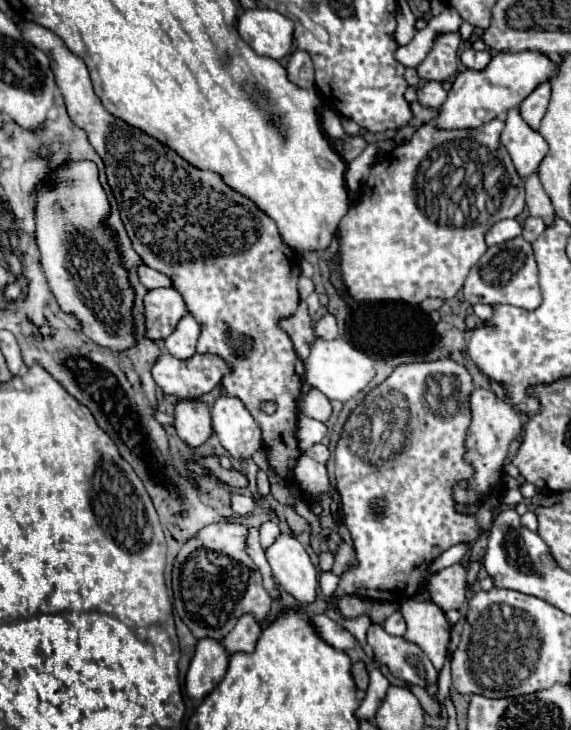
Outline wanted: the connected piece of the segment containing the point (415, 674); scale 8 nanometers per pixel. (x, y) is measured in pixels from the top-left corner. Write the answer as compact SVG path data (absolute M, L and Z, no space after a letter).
M372 624L368 628L368 642L374 650L376 660L380 664L386 664L396 678L422 688L438 682L440 672L418 646L406 642L404 638L386 634L378 624Z

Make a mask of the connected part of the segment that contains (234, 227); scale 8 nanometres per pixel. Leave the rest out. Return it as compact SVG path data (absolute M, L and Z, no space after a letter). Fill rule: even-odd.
M24 22L22 36L26 38L26 42L32 42L34 46L46 50L46 54L50 56L56 84L64 94L72 122L88 134L92 148L104 162L106 178L116 198L124 228L132 240L132 248L138 252L146 266L166 274L172 280L174 288L182 294L188 312L198 320L202 328L196 350L200 354L218 354L220 358L230 362L232 372L226 378L222 378L224 394L242 398L242 402L246 402L246 408L254 414L256 422L262 428L264 446L270 452L270 464L276 468L280 476L290 478L296 458L300 456L294 438L294 424L296 396L302 386L304 366L302 360L294 354L288 334L284 330L278 330L278 318L294 314L300 302L296 290L296 282L300 278L298 254L294 254L294 250L288 244L284 244L276 228L276 222L266 212L262 212L250 198L230 188L220 174L192 166L166 144L106 112L106 108L92 90L92 82L84 60L74 56L54 32L34 22ZM262 402L274 402L276 412L264 414Z

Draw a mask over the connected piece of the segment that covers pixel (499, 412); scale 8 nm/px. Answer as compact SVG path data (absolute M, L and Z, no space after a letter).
M476 388L470 394L470 410L472 410L472 426L468 438L470 444L466 444L468 446L466 460L476 468L476 474L470 484L458 484L454 488L454 498L458 504L470 504L476 498L486 498L490 494L490 486L498 480L498 472L506 460L508 446L522 430L522 422L514 412L514 408L508 404L508 400L496 396L490 388Z

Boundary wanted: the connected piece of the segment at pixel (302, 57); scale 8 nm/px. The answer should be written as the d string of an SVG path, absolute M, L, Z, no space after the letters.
M302 50L292 52L286 72L288 72L288 80L298 88L314 88L314 66L310 54Z

